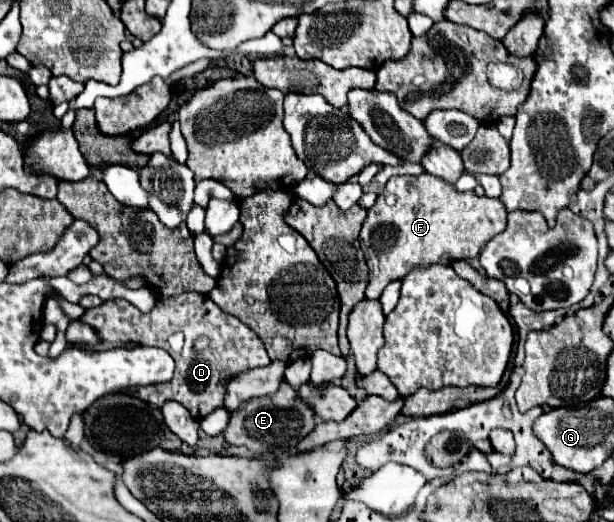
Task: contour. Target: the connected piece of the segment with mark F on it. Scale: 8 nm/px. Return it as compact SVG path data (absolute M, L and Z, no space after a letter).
M428 173L418 177L400 175L388 179L384 191L378 195L378 201L372 209L368 209L368 217L360 231L360 245L368 263L368 287L366 299L378 299L384 287L396 279L402 279L412 267L430 267L436 263L450 265L456 259L474 259L482 251L482 247L506 229L506 207L500 199L478 197L474 191L460 193L444 179L434 179Z

